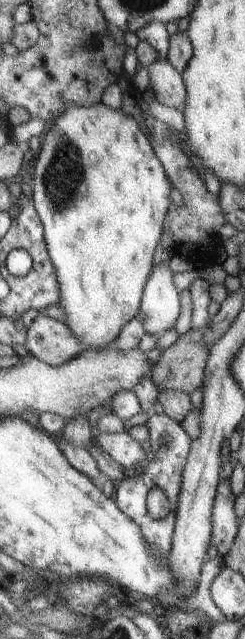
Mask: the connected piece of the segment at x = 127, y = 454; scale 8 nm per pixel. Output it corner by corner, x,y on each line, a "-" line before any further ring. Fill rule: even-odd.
96,431
93,440
124,468
129,468
133,463
143,462
146,459
141,443
135,441
129,432
108,434

